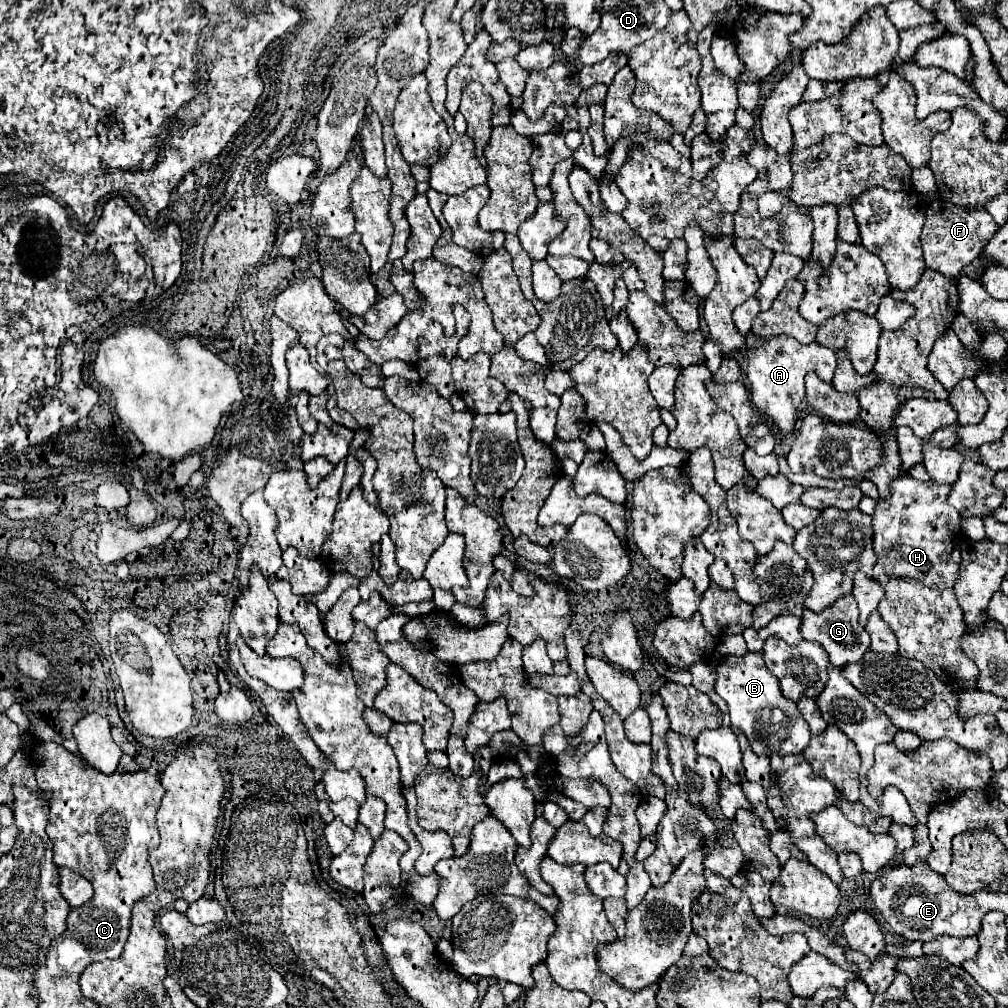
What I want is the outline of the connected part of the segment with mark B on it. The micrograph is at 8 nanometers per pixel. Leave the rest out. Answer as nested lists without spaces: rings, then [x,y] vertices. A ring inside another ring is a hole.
[[[747,652],[741,658],[723,658],[717,666],[715,692],[727,702],[731,724],[741,728],[757,756],[799,754],[809,744],[811,732],[795,702],[789,702],[779,688],[777,676],[763,662],[761,652]]]

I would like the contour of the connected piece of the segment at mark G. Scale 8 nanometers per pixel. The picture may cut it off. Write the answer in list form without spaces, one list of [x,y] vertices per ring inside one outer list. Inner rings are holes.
[[[843,596],[839,600],[835,600],[827,610],[823,612],[811,612],[805,610],[803,614],[803,624],[801,624],[801,634],[805,640],[811,642],[819,642],[827,654],[829,660],[835,668],[843,668],[851,662],[859,662],[863,658],[863,654],[869,650],[869,634],[867,630],[859,624],[859,610],[857,610],[857,602],[851,596]]]

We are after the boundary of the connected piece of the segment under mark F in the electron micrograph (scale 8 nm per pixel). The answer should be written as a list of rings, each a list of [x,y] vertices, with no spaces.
[[[935,200],[925,210],[925,226],[921,230],[923,256],[927,268],[937,270],[945,276],[961,276],[961,270],[981,256],[983,246],[993,238],[997,228],[999,226],[993,222],[993,216],[985,208],[969,210],[963,206],[953,206],[949,202]]]

